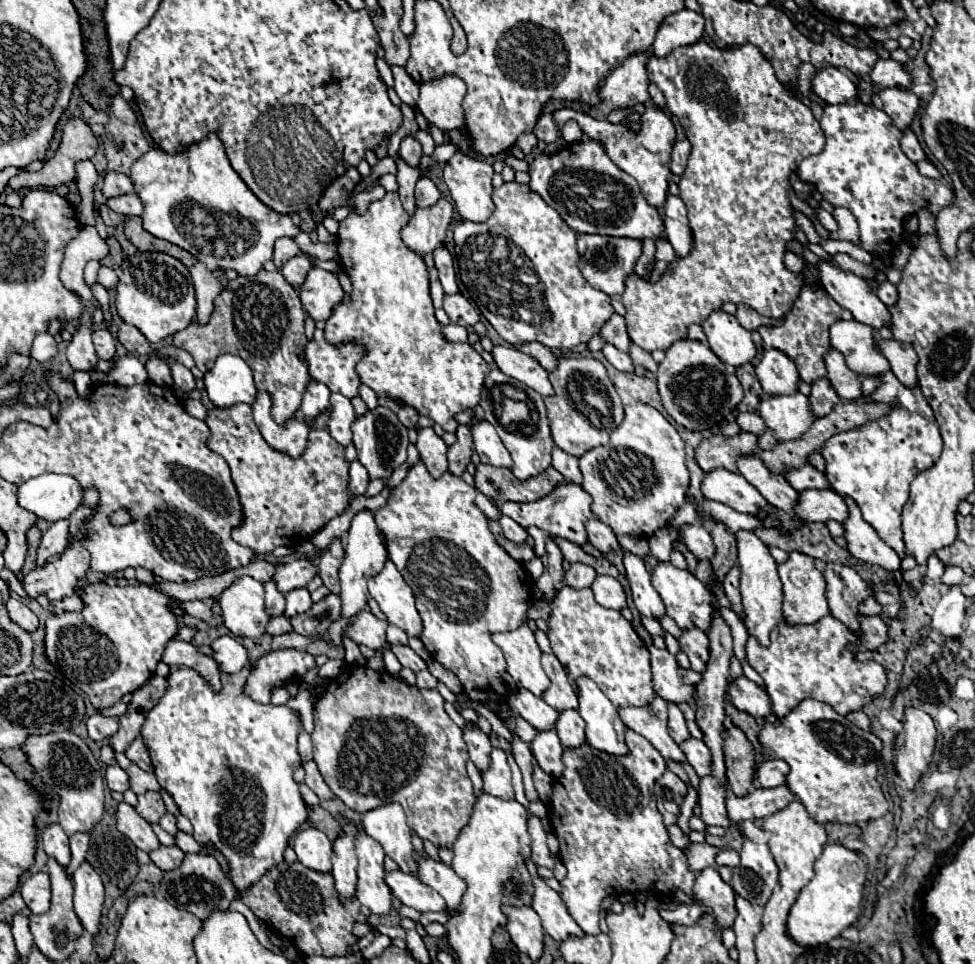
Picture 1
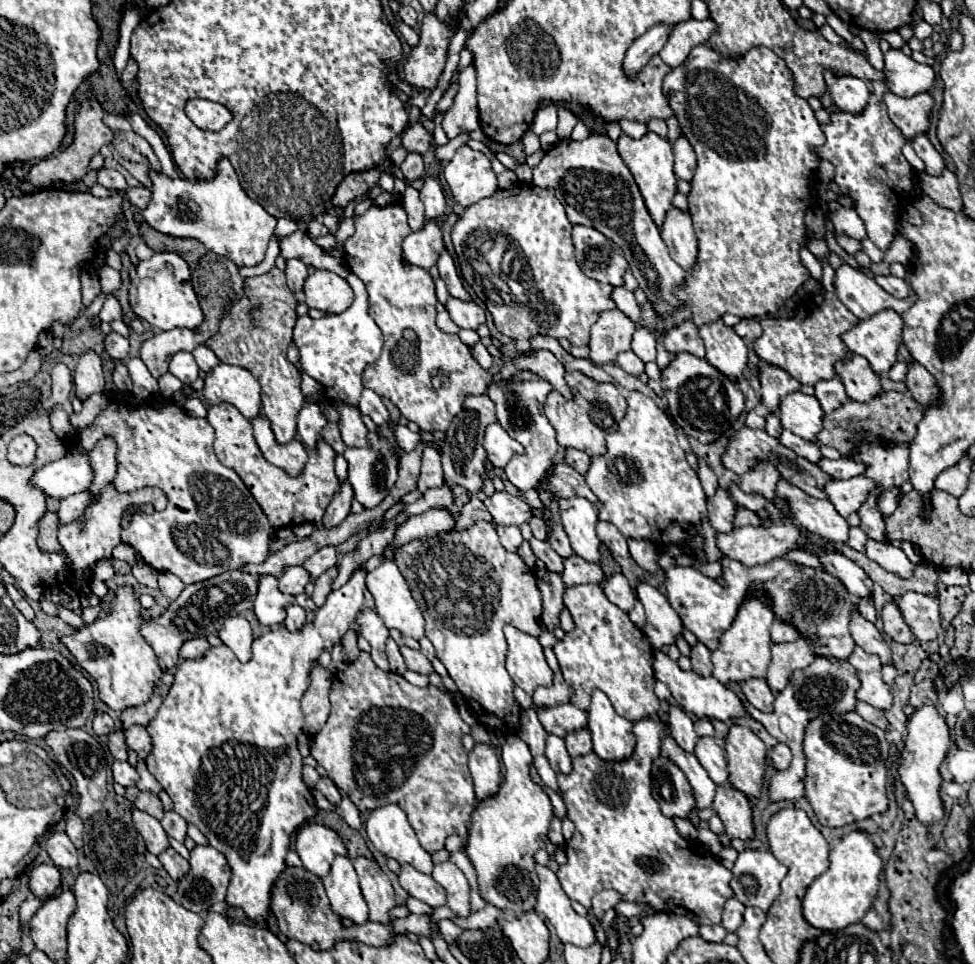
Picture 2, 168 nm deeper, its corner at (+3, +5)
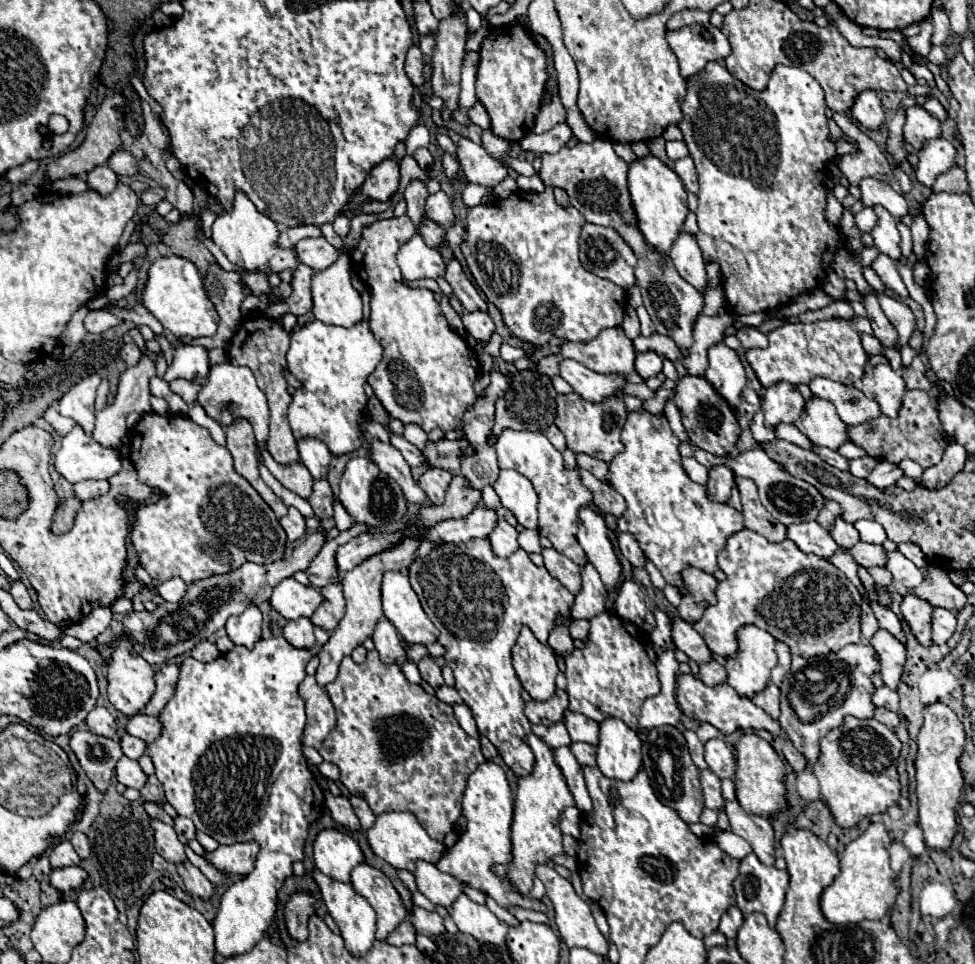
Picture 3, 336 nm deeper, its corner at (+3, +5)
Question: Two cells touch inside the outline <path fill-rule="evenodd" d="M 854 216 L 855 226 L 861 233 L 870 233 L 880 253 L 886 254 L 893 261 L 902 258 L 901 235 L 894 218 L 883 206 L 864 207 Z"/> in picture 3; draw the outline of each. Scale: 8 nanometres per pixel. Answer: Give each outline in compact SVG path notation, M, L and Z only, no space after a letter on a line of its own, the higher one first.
M872 206L872 209L878 219L873 231L870 232L870 236L873 237L877 250L889 256L893 261L902 258L901 235L894 218L891 217L887 210L884 210L883 206Z
M864 207L863 210L855 213L854 216L855 226L861 230L861 233L870 233L873 231L878 218L872 207Z

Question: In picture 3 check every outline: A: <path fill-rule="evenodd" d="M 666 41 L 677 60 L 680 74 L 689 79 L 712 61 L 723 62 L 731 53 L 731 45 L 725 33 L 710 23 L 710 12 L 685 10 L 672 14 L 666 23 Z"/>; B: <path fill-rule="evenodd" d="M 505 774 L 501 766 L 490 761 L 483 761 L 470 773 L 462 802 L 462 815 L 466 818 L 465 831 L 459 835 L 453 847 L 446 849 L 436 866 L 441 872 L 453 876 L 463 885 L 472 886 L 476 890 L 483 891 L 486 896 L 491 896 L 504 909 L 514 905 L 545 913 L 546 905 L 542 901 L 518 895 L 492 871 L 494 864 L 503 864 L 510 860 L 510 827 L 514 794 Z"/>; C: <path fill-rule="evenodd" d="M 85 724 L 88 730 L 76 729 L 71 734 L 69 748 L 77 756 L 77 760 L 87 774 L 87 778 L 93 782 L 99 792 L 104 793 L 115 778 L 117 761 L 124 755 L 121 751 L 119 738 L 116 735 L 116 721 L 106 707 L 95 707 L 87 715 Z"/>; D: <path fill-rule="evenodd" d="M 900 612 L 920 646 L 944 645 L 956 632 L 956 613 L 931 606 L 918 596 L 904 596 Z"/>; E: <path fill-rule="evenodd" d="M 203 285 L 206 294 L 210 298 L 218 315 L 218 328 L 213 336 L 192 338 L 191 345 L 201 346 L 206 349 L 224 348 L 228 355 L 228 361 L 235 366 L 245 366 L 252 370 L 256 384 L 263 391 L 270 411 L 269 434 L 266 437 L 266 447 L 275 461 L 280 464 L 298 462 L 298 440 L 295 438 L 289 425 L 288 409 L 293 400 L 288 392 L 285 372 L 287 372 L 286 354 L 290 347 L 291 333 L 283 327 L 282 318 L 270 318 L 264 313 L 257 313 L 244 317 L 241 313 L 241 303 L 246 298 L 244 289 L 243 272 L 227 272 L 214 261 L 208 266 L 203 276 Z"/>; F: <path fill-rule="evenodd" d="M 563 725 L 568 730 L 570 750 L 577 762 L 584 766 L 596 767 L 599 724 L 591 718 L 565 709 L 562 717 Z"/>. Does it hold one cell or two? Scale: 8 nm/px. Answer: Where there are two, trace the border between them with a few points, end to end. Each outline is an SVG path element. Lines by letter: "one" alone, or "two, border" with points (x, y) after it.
A: two, border (709, 23), (693, 23), (675, 31), (666, 31)
B: one
C: two, border (88, 731), (105, 737), (116, 738)
D: two, border (933, 606), (929, 621), (932, 643)
E: two, border (244, 317), (232, 334), (226, 348)
F: two, border (571, 743), (573, 741), (586, 741), (595, 746)

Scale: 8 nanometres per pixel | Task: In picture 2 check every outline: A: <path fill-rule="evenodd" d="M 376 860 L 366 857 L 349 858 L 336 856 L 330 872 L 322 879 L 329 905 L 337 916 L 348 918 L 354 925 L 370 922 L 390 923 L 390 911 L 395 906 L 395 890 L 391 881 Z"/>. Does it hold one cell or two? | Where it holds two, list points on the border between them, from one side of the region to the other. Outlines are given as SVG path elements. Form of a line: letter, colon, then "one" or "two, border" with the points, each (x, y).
A: two, border (352, 859), (352, 867), (356, 873), (362, 896), (368, 908), (368, 920)

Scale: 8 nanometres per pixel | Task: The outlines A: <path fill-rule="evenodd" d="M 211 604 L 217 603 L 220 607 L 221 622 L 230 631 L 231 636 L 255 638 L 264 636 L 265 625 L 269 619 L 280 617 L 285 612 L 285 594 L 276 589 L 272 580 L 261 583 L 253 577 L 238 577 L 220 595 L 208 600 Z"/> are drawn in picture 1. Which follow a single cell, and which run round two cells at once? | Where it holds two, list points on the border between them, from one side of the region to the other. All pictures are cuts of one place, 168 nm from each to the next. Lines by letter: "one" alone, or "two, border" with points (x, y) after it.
A: two, border (263, 584), (263, 609), (269, 618)

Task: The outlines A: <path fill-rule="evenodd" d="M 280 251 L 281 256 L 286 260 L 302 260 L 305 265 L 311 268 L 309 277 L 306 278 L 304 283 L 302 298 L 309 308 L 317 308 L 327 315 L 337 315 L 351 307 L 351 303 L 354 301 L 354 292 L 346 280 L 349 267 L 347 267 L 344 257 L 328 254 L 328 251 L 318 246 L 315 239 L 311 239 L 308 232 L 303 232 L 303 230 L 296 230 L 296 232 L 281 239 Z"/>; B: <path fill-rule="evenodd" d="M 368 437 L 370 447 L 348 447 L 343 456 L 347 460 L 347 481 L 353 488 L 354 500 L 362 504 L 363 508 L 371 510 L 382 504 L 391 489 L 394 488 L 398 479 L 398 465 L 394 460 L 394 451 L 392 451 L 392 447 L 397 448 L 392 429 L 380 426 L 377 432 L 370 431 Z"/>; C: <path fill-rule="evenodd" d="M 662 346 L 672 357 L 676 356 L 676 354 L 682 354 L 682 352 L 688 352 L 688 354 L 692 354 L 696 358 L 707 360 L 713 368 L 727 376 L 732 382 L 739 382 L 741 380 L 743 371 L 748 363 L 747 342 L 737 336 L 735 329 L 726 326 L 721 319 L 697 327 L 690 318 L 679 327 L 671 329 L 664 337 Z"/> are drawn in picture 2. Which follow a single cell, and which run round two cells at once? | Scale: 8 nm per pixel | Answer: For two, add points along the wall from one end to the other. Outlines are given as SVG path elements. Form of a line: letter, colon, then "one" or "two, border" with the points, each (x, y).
A: two, border (311, 269), (327, 269), (345, 279)
B: one
C: two, border (699, 327), (698, 334), (703, 343), (704, 358)

